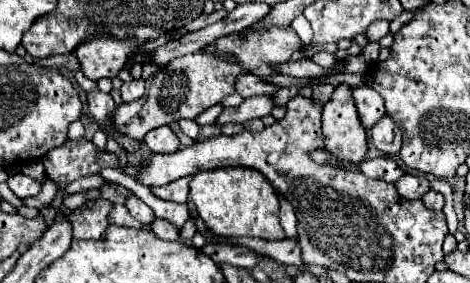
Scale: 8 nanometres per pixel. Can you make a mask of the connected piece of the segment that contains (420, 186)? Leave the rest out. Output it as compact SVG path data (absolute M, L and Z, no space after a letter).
M405 173L397 183L395 183L397 191L405 197L405 199L421 199L429 189L431 189L431 183L425 175L411 175L411 173Z

